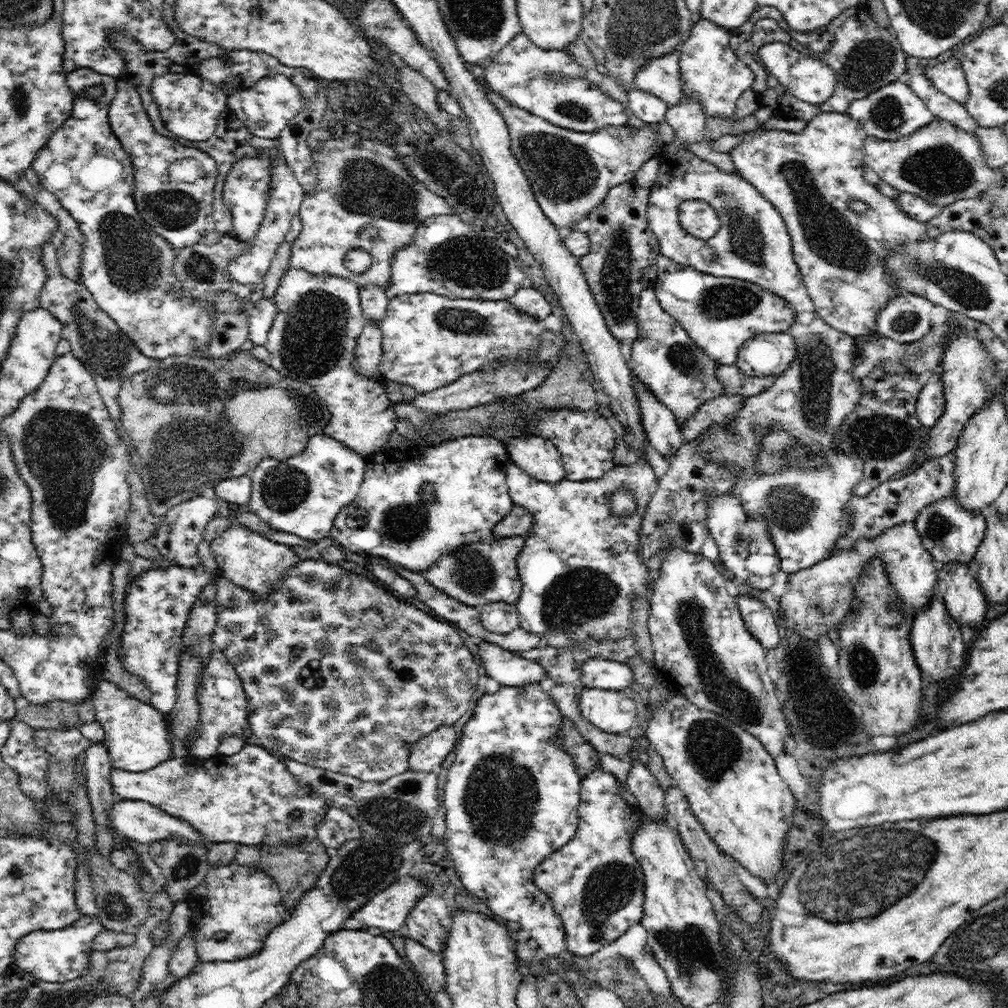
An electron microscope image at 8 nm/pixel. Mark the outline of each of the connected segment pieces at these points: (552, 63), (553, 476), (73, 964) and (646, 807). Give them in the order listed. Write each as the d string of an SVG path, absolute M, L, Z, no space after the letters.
M519 32L484 69L482 82L499 92L512 106L523 108L544 120L576 132L592 132L604 127L626 125L627 106L612 99L586 79L586 69L566 51L546 50Z
M540 435L516 436L506 444L506 450L517 467L538 481L556 483L566 476L560 451Z
M82 915L74 924L63 929L28 932L26 936L22 936L18 940L16 950L12 954L11 966L16 966L28 973L32 973L34 977L50 983L65 983L66 981L74 980L86 974L87 966L90 964L89 956L93 951L94 939L102 929L103 926L98 916Z
M630 759L630 774L627 776L627 789L635 796L635 806L641 815L654 819L666 819L670 814L665 805L665 792L658 786L656 777L646 764L638 759Z

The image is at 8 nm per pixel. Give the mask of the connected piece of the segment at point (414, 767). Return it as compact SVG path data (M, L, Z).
M442 725L426 736L418 739L410 749L409 770L428 773L455 750L458 734L453 726Z

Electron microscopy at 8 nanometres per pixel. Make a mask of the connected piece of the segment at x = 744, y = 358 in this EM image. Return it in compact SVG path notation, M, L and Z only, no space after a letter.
M788 332L754 336L738 348L735 365L748 376L779 375L796 356L794 337Z

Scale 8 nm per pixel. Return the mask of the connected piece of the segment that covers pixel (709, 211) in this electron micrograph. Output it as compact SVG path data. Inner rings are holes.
M702 199L685 200L678 208L680 225L689 236L708 241L720 228L718 213L710 203Z

